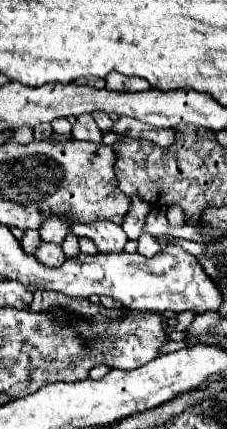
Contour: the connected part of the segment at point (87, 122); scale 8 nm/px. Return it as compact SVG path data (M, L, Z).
M84 114L76 120L76 124L72 126L72 136L76 140L88 140L88 142L100 142L102 138L102 130L96 126L94 118L90 114Z

